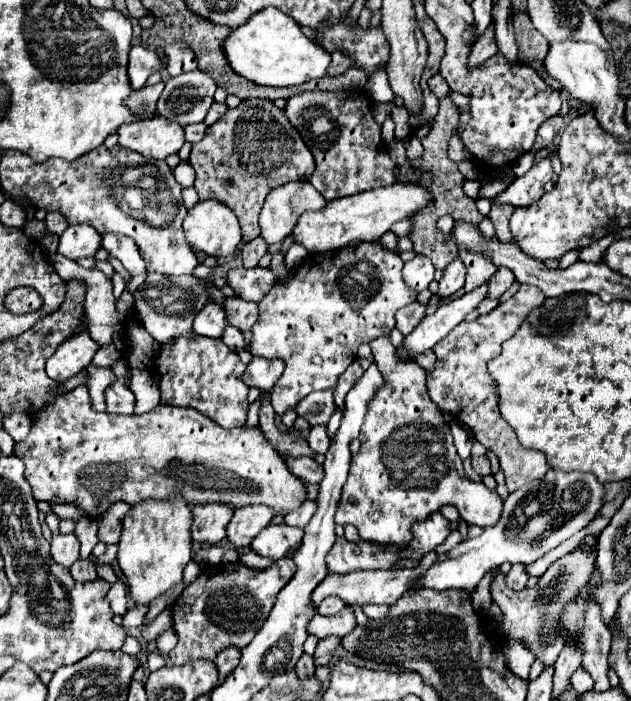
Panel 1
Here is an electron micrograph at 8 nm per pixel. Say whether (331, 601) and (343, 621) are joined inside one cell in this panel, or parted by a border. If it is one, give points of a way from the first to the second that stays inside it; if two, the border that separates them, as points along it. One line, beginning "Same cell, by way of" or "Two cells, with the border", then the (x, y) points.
Two cells, with the border (316, 612), (318, 612), (318, 614), (323, 614), (324, 616), (333, 616), (334, 614), (338, 614), (338, 612), (341, 612), (347, 605)

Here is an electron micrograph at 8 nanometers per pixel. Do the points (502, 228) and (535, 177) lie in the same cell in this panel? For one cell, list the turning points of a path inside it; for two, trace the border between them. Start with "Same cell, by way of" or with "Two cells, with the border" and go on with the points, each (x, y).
Two cells, with the border (493, 205), (510, 204), (514, 206), (515, 209)

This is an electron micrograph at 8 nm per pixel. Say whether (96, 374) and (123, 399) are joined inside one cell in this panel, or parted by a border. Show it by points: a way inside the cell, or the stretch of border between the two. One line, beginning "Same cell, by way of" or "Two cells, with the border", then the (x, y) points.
Two cells, with the border (106, 411), (105, 391), (111, 385), (115, 384), (115, 374), (112, 370), (112, 367)

